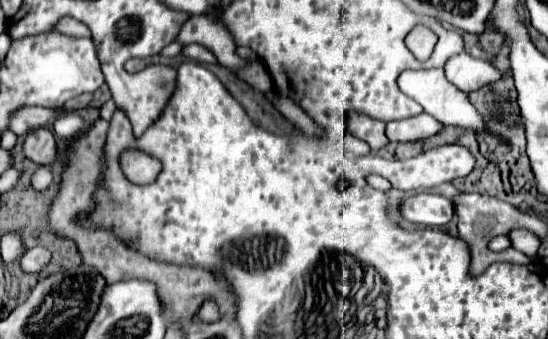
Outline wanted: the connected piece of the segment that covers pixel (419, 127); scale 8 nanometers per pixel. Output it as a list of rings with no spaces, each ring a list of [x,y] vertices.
[[[421,113],[421,115],[411,117],[411,119],[401,119],[401,121],[387,123],[385,133],[417,133],[417,139],[427,139],[431,135],[437,135],[439,129],[441,129],[441,123],[437,123],[427,113]]]

